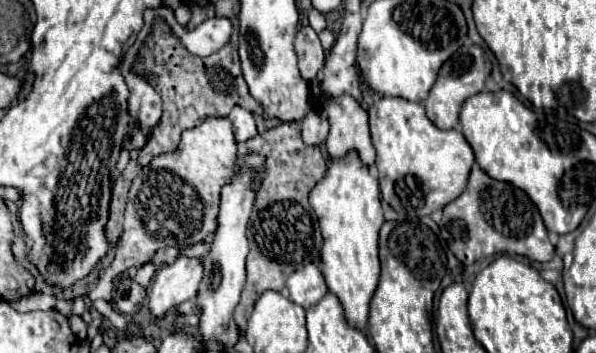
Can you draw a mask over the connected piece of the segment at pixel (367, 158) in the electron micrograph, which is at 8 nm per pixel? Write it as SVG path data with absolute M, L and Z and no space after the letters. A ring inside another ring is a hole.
M352 97L330 99L324 107L324 115L330 121L330 135L326 139L328 155L334 161L344 159L350 151L356 151L366 167L374 165L374 147L370 143L368 113Z

